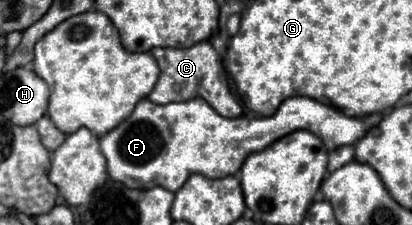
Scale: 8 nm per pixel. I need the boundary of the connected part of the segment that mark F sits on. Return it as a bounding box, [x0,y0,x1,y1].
[100,96,368,192]

